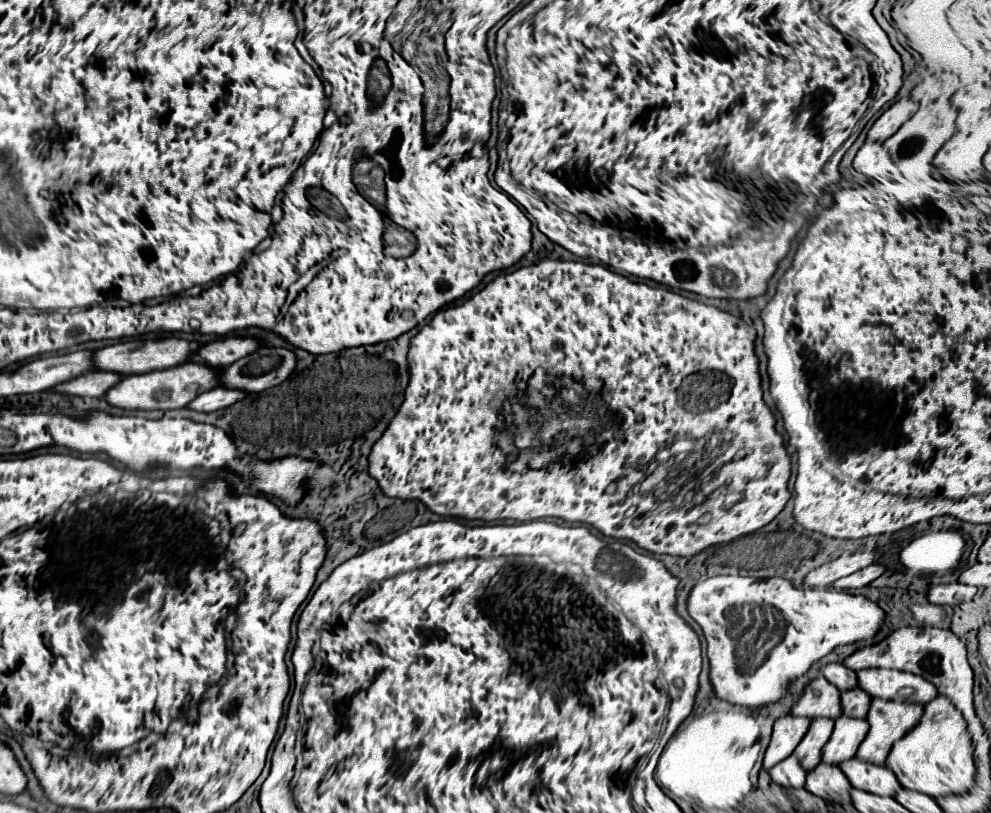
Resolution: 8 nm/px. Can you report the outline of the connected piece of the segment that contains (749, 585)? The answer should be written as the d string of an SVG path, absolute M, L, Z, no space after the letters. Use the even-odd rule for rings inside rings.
M714 576L698 582L690 592L688 612L700 624L708 642L710 682L716 696L748 708L780 700L786 692L784 684L802 676L816 660L832 652L832 648L872 638L880 630L884 618L878 604L864 596L852 596L842 590L828 588L798 590L780 577L756 580L748 576Z

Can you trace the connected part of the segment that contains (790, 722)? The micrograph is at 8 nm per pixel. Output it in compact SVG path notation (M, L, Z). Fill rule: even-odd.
M782 716L774 722L774 732L772 732L772 740L770 746L766 750L764 756L764 768L770 770L774 764L782 762L784 758L788 758L794 748L800 744L800 740L804 738L804 734L808 732L808 718L798 718L798 716Z

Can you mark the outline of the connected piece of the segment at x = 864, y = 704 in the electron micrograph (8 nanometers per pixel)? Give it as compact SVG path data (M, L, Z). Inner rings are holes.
M860 688L842 690L840 700L842 700L842 714L844 716L864 718L868 708L870 708L870 696L864 690L860 690Z

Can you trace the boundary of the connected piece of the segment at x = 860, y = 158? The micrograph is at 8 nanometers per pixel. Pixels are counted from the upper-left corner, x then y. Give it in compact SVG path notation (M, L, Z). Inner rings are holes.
M866 142L866 144L858 150L852 166L854 166L860 174L864 174L866 178L870 178L870 180L874 180L874 182L900 180L900 178L898 178L898 176L900 176L900 174L898 174L898 168L896 168L894 162L888 158L888 152L884 150L882 144L870 144L870 142Z

